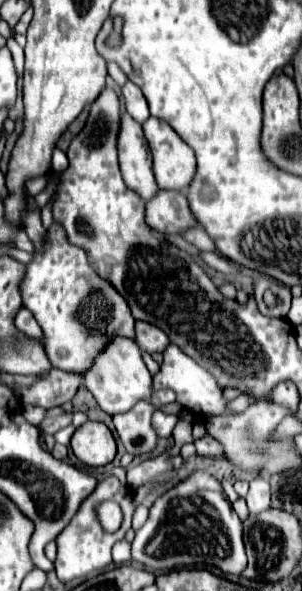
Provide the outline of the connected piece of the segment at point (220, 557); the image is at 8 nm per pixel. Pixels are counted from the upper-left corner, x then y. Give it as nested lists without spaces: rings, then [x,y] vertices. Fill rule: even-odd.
[[[191,472],[153,502],[147,522],[137,530],[131,554],[133,562],[153,570],[215,566],[229,574],[241,574],[247,566],[241,520],[223,494],[219,480],[207,472]]]

